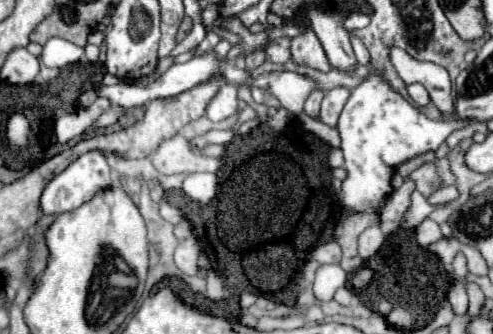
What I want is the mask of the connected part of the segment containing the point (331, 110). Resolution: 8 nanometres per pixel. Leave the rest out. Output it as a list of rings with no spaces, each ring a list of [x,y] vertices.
[[[333,88],[333,90],[325,92],[321,112],[319,112],[319,120],[325,122],[327,126],[335,126],[349,96],[351,96],[351,90],[347,90],[347,88]]]

